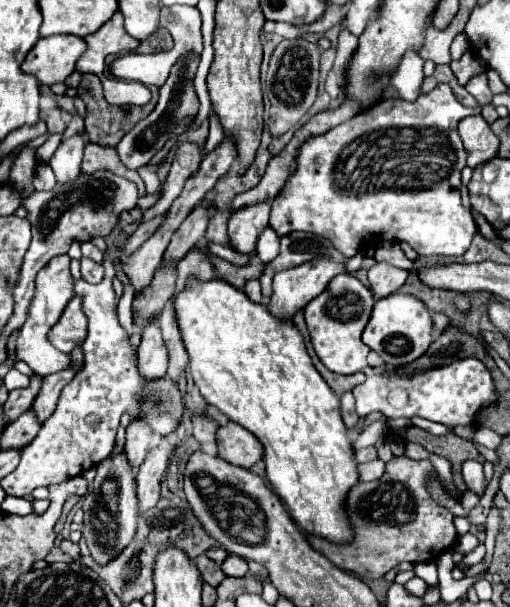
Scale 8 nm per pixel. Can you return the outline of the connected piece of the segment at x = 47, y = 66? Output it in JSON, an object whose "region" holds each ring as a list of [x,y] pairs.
{"region":[[[48,36],[40,38],[28,52],[22,70],[32,72],[40,84],[52,86],[64,82],[74,70],[78,58],[86,52],[86,40],[80,36]]]}

